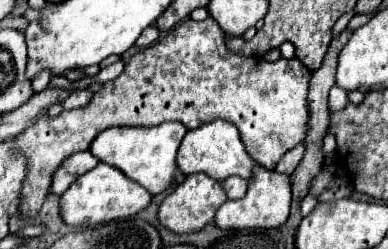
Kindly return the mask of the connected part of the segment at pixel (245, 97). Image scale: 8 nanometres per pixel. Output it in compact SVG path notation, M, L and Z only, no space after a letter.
M208 16L202 22L194 22L190 18L182 20L176 28L166 32L162 38L158 38L148 48L136 52L128 62L124 72L116 78L104 84L100 92L94 94L90 104L80 110L64 110L56 118L42 116L34 126L18 134L16 146L18 150L28 158L28 176L22 184L22 202L20 210L24 216L34 216L44 198L48 196L50 178L56 170L56 166L62 164L70 154L88 150L92 140L106 128L112 126L158 126L160 122L182 122L186 128L198 128L204 122L212 122L216 118L230 120L240 130L242 142L246 146L246 152L264 168L276 168L280 158L292 150L298 144L304 144L308 136L308 82L312 72L298 62L298 58L278 58L276 62L266 62L258 56L242 56L234 54L224 44L224 30L218 26L218 22Z

